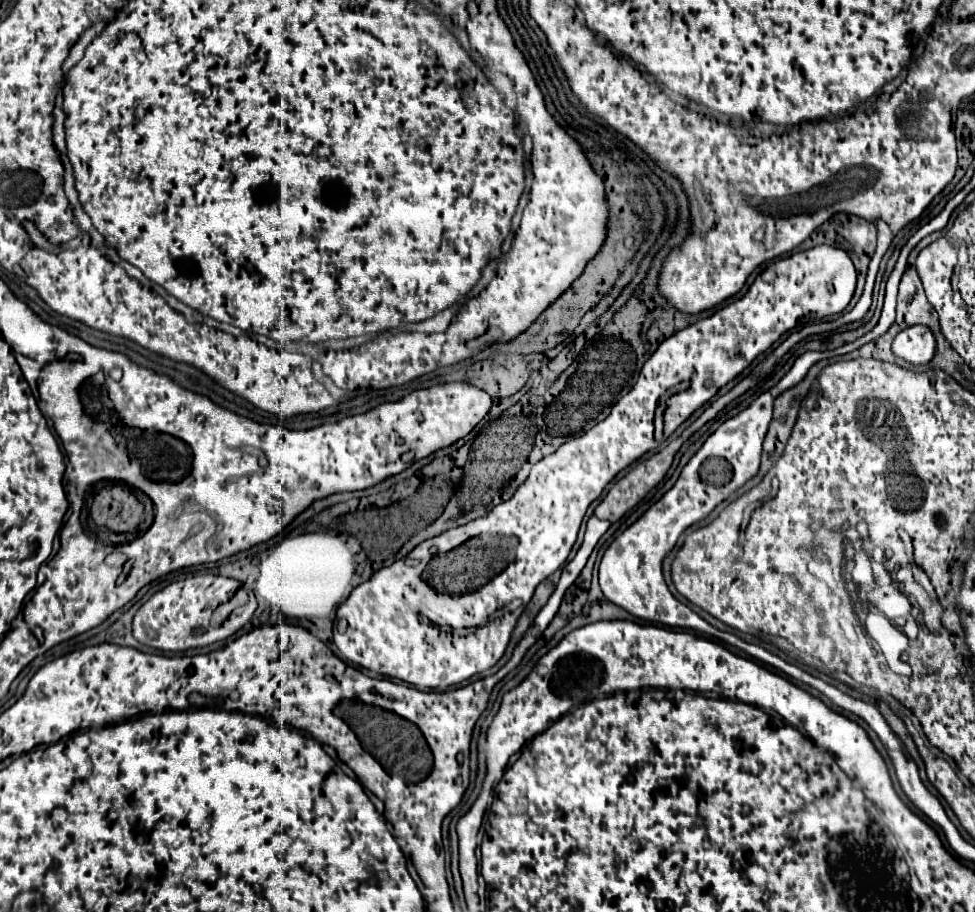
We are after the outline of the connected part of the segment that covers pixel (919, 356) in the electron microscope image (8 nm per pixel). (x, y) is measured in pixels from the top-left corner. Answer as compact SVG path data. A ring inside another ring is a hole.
M913 325L903 329L891 345L895 357L911 363L911 365L925 365L935 355L935 337L925 325Z

